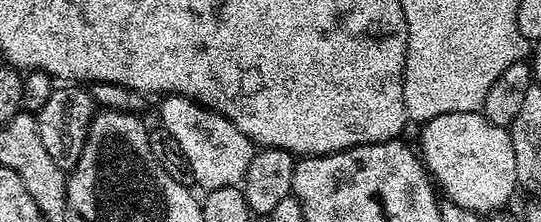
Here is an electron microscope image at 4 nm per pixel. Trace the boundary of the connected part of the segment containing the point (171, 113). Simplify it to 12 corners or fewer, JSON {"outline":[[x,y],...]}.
{"outline":[[162,97],[169,130],[203,190],[242,185],[257,145],[229,118]]}

